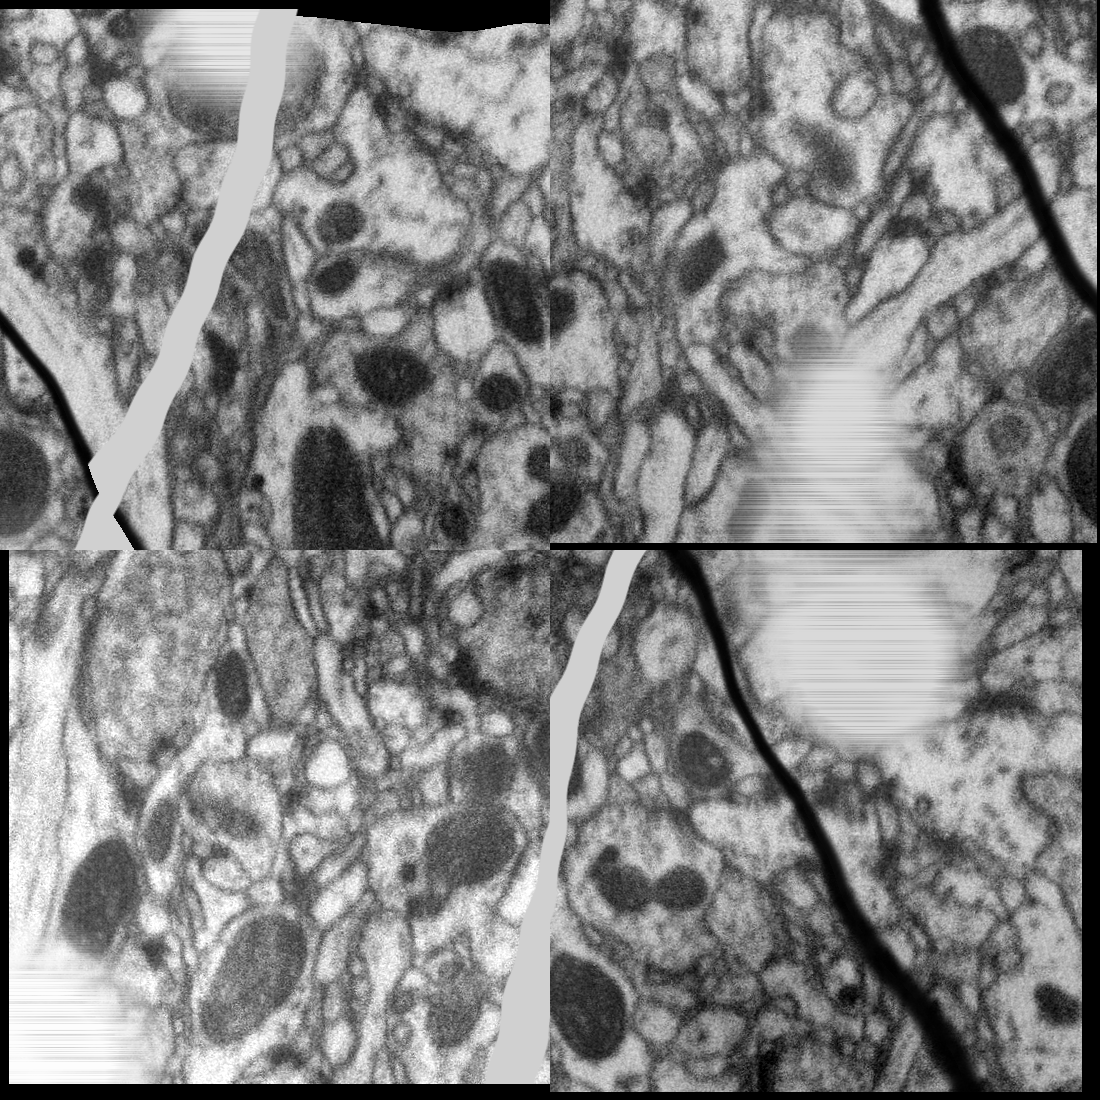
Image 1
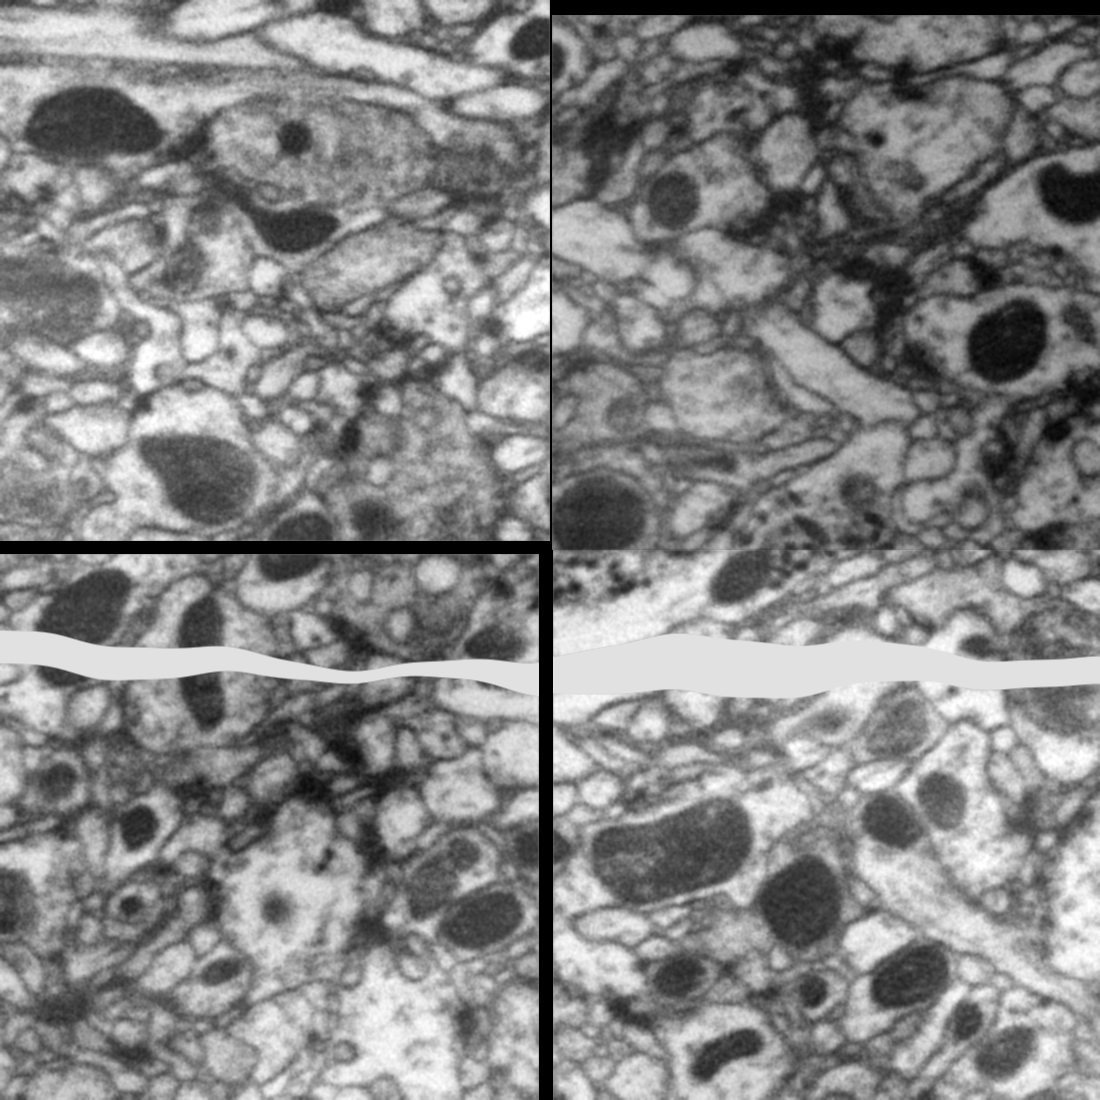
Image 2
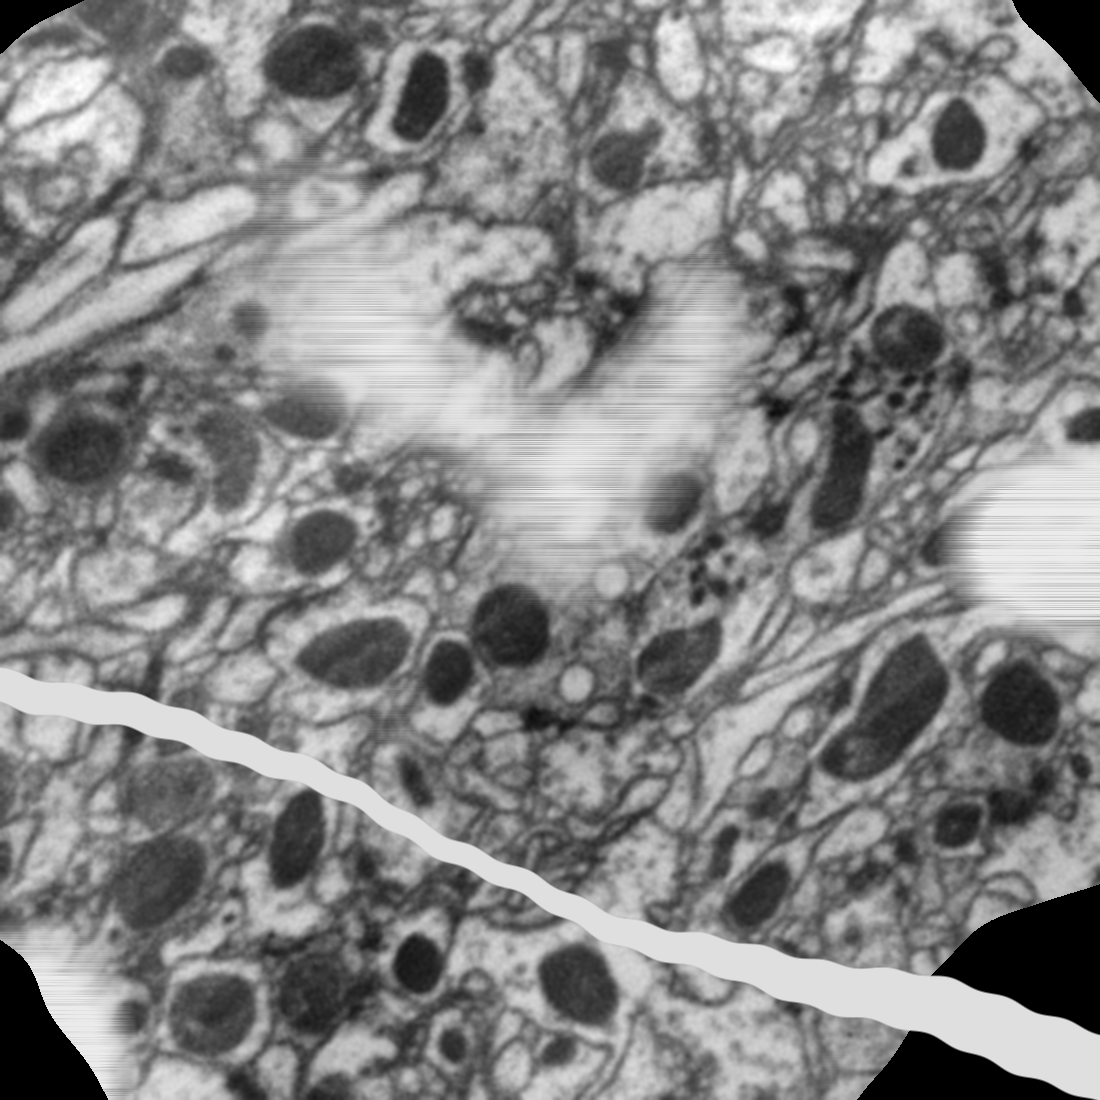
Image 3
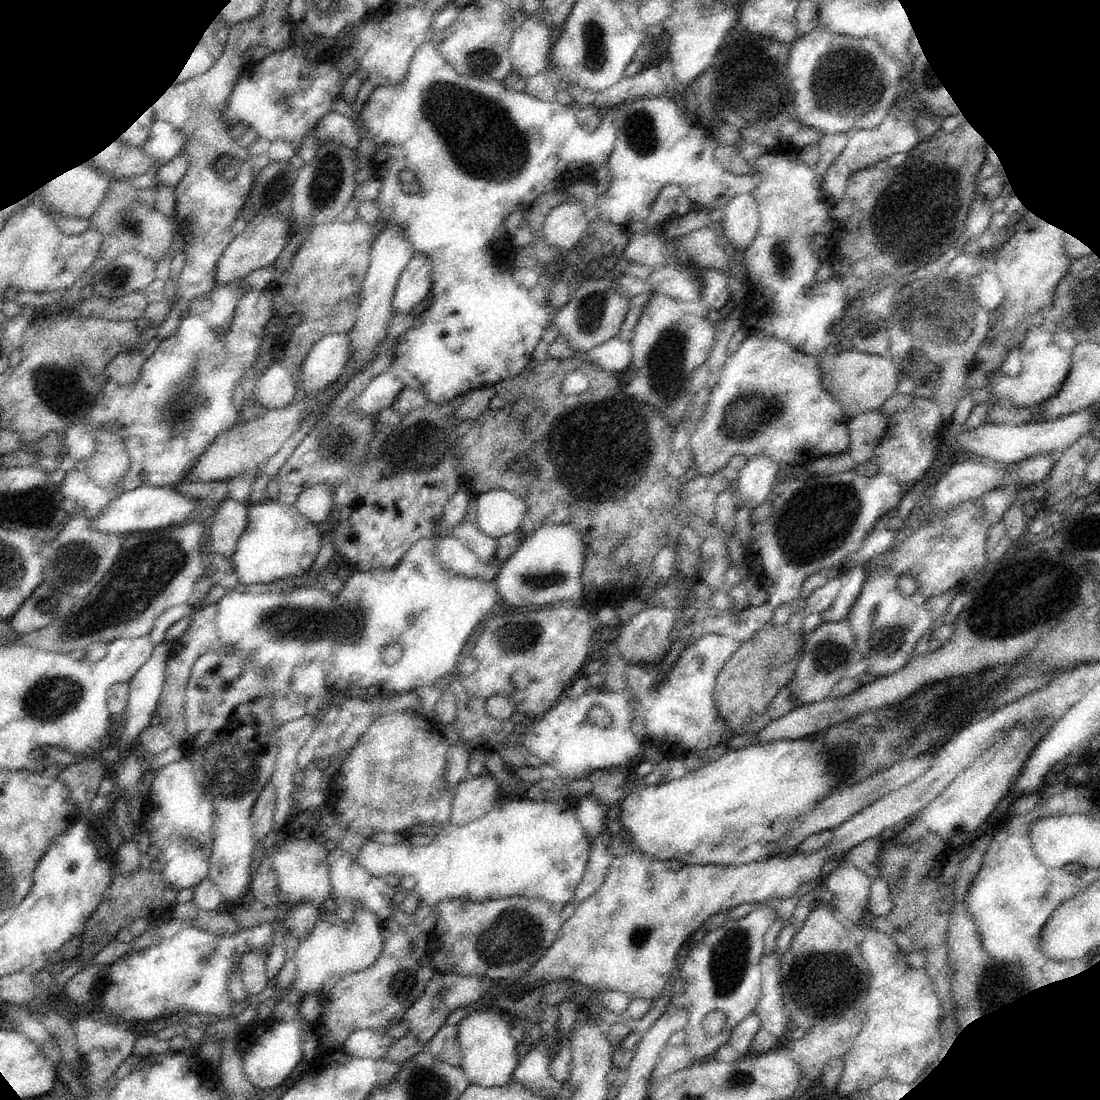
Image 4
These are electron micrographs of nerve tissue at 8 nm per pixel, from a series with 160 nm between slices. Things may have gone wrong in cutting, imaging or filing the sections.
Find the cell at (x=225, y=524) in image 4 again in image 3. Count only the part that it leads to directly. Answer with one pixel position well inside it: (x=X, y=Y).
(x=878, y=564)

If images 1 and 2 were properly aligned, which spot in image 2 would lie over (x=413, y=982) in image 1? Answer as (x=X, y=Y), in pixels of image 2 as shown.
(x=63, y=451)

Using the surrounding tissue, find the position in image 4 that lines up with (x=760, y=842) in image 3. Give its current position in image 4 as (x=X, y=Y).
(x=314, y=266)

